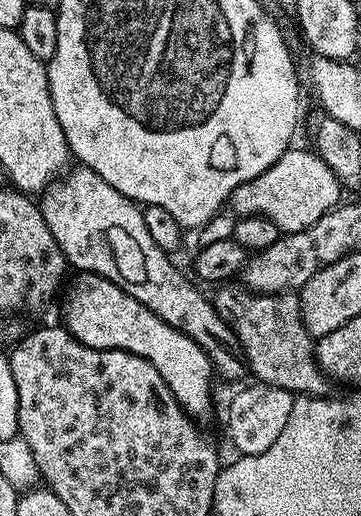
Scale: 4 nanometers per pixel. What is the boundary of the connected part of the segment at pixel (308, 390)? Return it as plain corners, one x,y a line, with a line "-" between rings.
236,282
225,283
215,292
216,312
236,336
247,371
253,372
259,383
278,386
296,396
329,395
330,381
316,361
314,337
304,324
300,298
296,292
251,292

